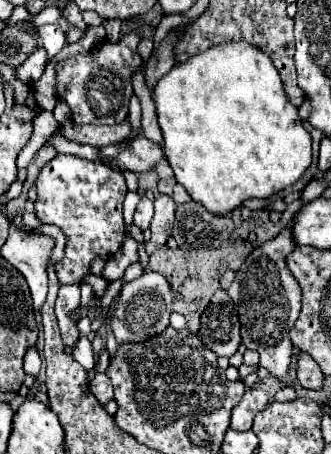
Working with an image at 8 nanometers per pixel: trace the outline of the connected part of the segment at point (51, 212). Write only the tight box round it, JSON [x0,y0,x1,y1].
[34,153,126,285]

